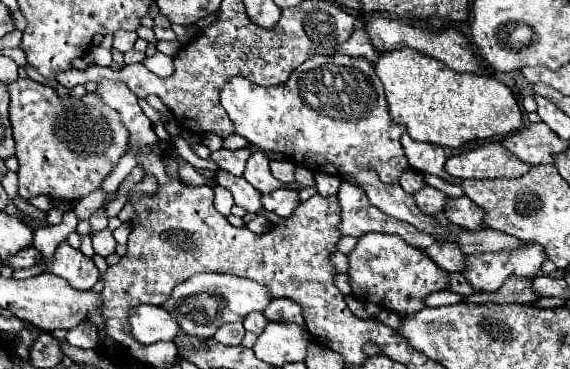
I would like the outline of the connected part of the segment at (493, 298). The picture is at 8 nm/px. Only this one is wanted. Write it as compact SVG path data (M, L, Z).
M507 281L507 285L503 285L503 289L499 289L499 293L473 293L469 297L465 297L465 303L497 303L497 305L505 305L505 303L531 303L535 301L537 295L531 289L531 281Z

